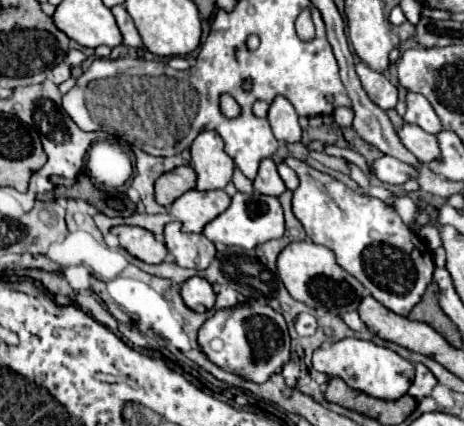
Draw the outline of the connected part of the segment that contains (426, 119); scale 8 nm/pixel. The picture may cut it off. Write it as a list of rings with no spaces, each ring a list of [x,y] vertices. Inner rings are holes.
[[[408,93],[406,105],[408,105],[408,111],[406,111],[406,115],[404,115],[404,121],[406,121],[406,123],[418,125],[418,127],[422,127],[424,131],[434,133],[434,135],[442,131],[442,125],[440,125],[438,115],[434,113],[432,105],[430,105],[422,95],[418,95],[418,93]]]

